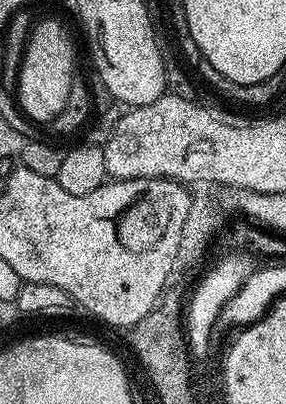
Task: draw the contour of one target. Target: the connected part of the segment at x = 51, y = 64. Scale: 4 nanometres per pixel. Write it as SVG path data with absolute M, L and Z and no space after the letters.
M55 18L39 22L27 38L27 47L23 50L23 63L19 66L19 106L35 122L54 123L57 112L65 108L65 99L69 97L69 88L77 77L75 70L75 46L71 43L71 34Z

